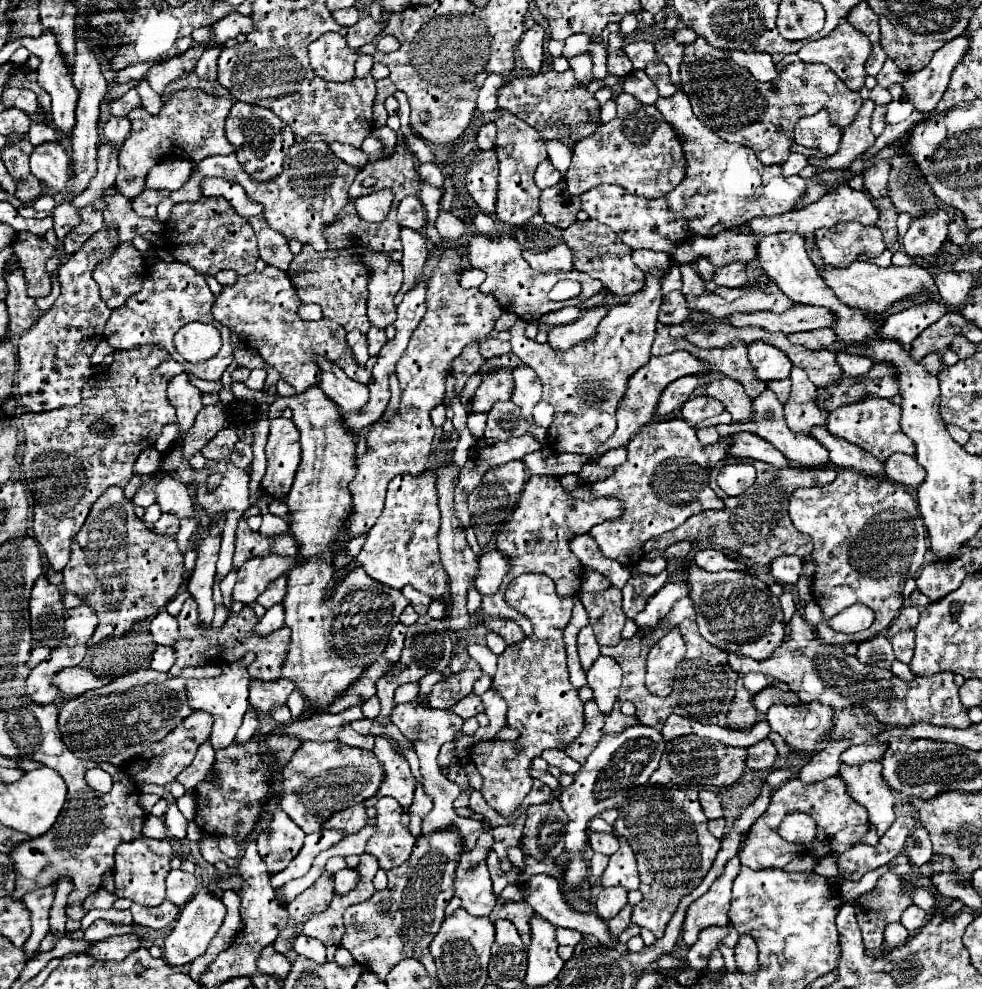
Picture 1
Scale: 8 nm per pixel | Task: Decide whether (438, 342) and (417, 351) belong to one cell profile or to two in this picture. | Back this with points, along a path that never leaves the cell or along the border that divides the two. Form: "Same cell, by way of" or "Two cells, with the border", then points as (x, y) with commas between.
Same cell, by way of (427, 351)

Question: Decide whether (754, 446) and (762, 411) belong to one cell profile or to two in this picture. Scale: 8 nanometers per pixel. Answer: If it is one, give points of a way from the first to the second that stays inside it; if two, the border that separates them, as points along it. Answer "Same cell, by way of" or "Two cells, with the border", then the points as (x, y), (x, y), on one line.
Two cells, with the border (731, 437), (735, 433), (751, 432), (768, 441), (781, 453)

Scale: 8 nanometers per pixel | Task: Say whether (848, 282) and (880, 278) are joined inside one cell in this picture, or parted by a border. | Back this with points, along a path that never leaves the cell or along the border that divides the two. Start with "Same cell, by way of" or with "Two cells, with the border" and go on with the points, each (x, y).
Same cell, by way of (864, 282)

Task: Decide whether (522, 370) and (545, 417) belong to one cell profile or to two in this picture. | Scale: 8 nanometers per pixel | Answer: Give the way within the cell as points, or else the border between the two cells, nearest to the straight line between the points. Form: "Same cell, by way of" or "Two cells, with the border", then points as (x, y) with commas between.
Two cells, with the border (534, 424), (532, 412), (535, 408), (535, 405), (542, 400)

